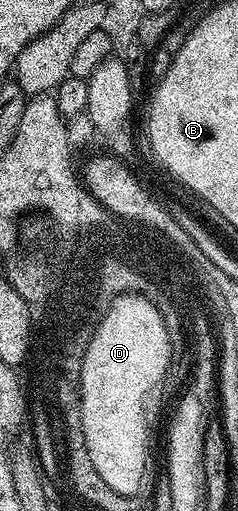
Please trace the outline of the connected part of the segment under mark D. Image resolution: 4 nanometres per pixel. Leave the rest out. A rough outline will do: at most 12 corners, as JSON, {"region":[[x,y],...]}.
{"region":[[118,295],[82,357],[99,477],[142,489],[145,398],[169,371],[159,309]]}

